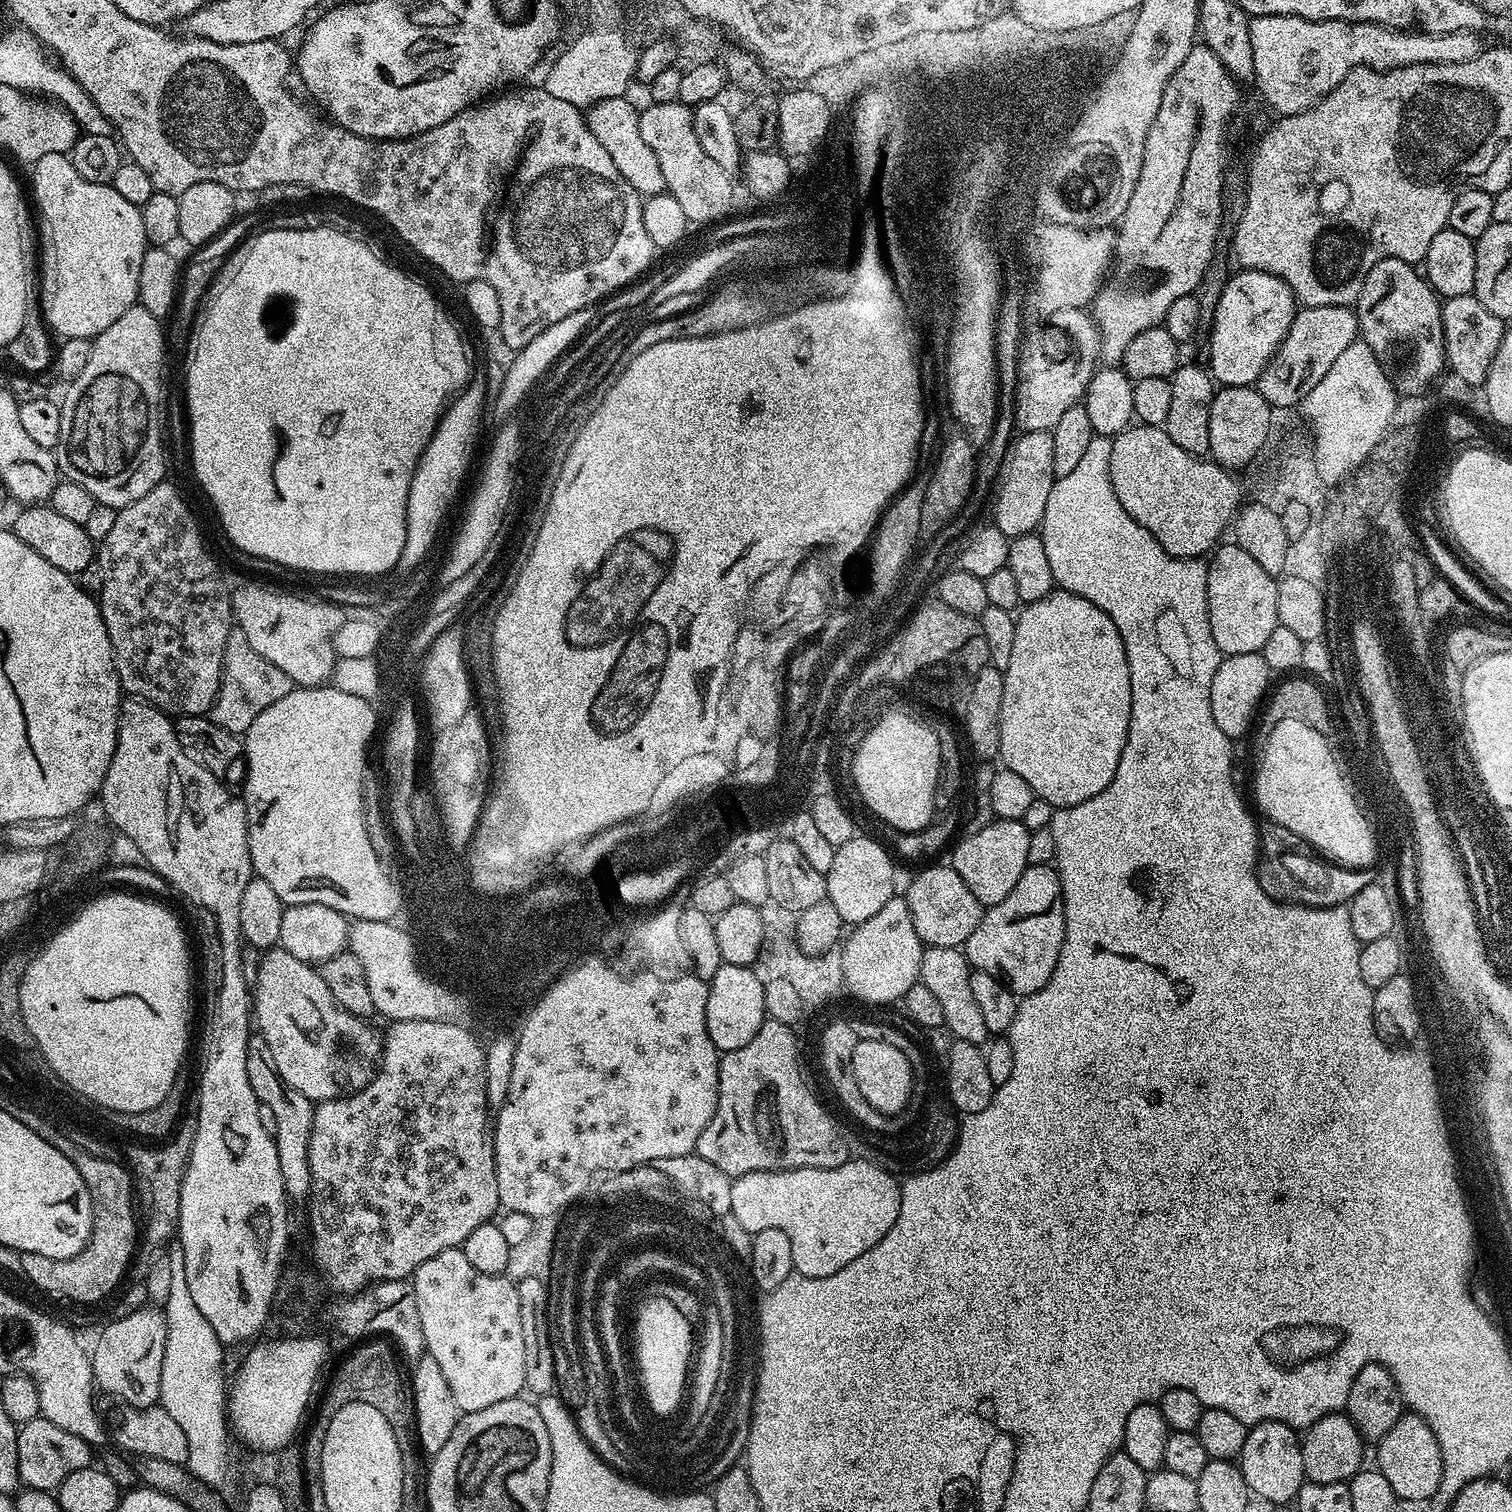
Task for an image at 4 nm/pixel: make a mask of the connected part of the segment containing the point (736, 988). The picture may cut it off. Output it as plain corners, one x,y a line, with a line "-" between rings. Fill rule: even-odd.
721,964
718,974
714,974
708,986
706,998
706,1030
710,1034
710,1042
714,1042
716,1051
723,1054
733,1052
764,1025
766,1019
766,998
764,997
764,980
752,966
734,966

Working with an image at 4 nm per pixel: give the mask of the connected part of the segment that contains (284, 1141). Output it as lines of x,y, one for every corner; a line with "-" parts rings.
253,1034
248,1037
246,1072
250,1074
250,1084
254,1086
254,1094
261,1104
270,1106
274,1118
278,1121
278,1130
274,1139
278,1150
278,1166
282,1166
284,1191
293,1201
300,1199
303,1201
312,1191
308,1147
310,1146
310,1130
314,1126
314,1114
316,1113
314,1102
306,1098
306,1094
298,1094
298,1090
290,1087
282,1078
282,1074
278,1074
274,1054
270,1054
270,1046
266,1046
264,1036

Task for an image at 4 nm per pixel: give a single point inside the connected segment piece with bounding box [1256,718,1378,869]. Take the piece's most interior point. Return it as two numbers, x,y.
1298,785

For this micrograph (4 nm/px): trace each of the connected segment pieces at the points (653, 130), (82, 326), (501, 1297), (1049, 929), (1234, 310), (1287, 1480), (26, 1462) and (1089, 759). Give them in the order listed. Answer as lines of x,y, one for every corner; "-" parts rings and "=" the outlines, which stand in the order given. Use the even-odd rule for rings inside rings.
676,100
661,104
649,103
647,107
640,112
638,130
642,130
643,141
654,152
654,158
658,158
667,195
678,198
682,211
693,225
715,225
723,221
732,208
733,177
722,170
718,162
713,162
706,155
706,150
702,150
692,129
692,108
=
63,152
46,154
46,158
35,160
31,168
32,192
36,195
34,208
40,211
38,240
42,245
42,284
44,280
42,315
47,327
55,335
57,332
57,337
92,340
102,334
106,326
114,326
114,322
137,303
138,270
142,270
146,247
142,214
137,205
126,202
111,184
86,182
=
463,1247
426,1258
410,1277
427,1355
438,1362
461,1413
517,1399
524,1387
524,1343
518,1290
507,1275
482,1274
466,1262
=
1034,864
1018,878
1018,886
1002,902
985,911
962,951
975,971
994,974
1015,996
1023,998
1042,990
1054,974
1065,930
1060,876
1055,867
=
1256,268
1237,271
1237,276
1232,276
1220,291
1216,300
1214,313
1210,318
1212,334
1208,338
1207,367
1210,375
1217,385
1229,388
1230,386
1252,386
1266,370
1274,358
1280,344
1286,338
1290,326
1294,322
1298,311
1296,295
1285,280
1269,272
1259,272
=
1267,1420
1249,1427
1238,1463
1253,1497
1261,1496
1268,1504
1291,1505
1295,1501
1300,1488
1306,1483
1300,1441
1297,1429
1282,1422
=
37,1418
19,1425
16,1441
18,1442
18,1472
21,1485
37,1492
52,1492
60,1487
74,1470
82,1470
93,1463
94,1448
83,1438
54,1426
53,1422
=
1053,590
1050,594
1046,594
1046,598
1038,598
1038,602
1023,605
1019,609
1014,630
1014,647
1010,653
1010,666
1006,666
1002,671
1004,689
999,759
1003,767
1014,770
1014,774
1030,782
1033,797
1050,802
1053,809
1069,808
1094,798
1094,794
1102,794
1102,790
1110,786
1114,778
1114,770
1118,770
1118,762
1122,758
1122,750
1126,746
1126,738
1130,730
1130,666
1126,662
1126,646
1122,642
1122,634
1118,634
1118,626
1114,626
1114,622
1110,622
1108,615
1098,610
1094,602
1086,602
1086,598
1075,596
1073,592

